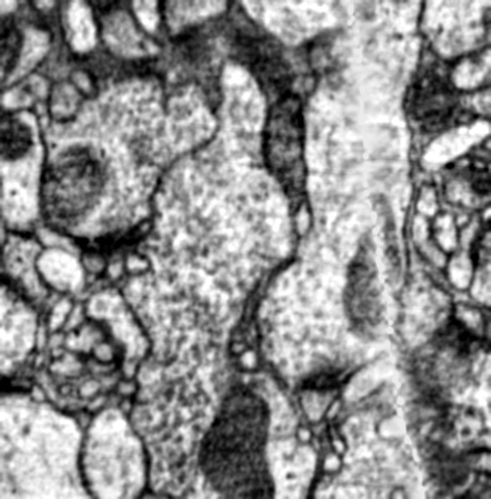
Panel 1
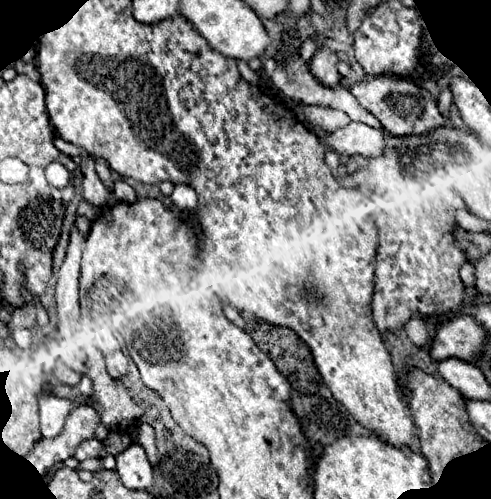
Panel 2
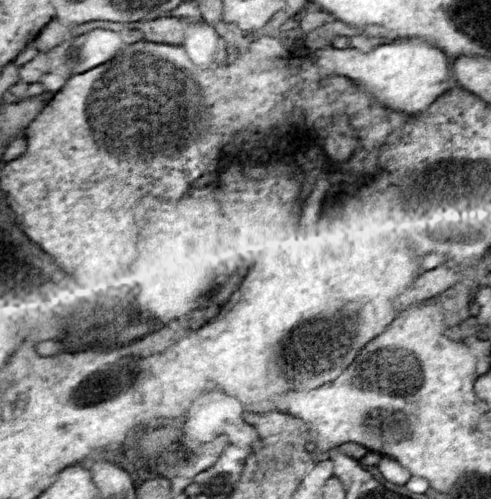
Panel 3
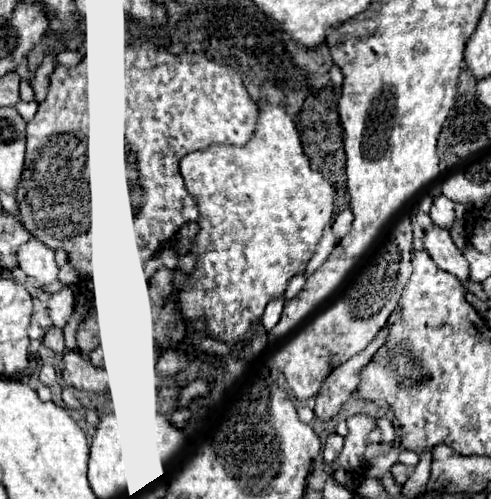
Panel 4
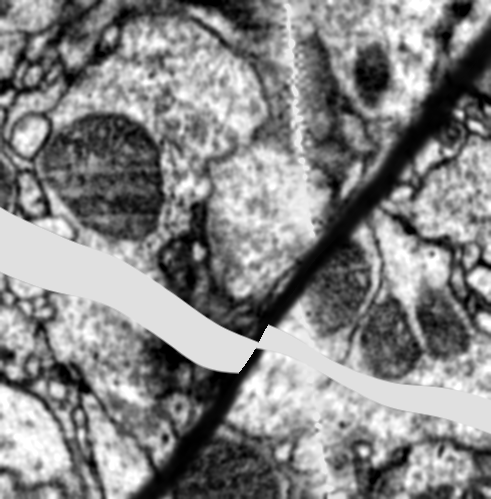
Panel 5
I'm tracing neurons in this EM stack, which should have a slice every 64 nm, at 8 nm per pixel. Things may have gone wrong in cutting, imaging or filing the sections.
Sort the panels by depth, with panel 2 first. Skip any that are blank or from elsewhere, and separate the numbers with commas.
2, 1, 4, 3, 5

